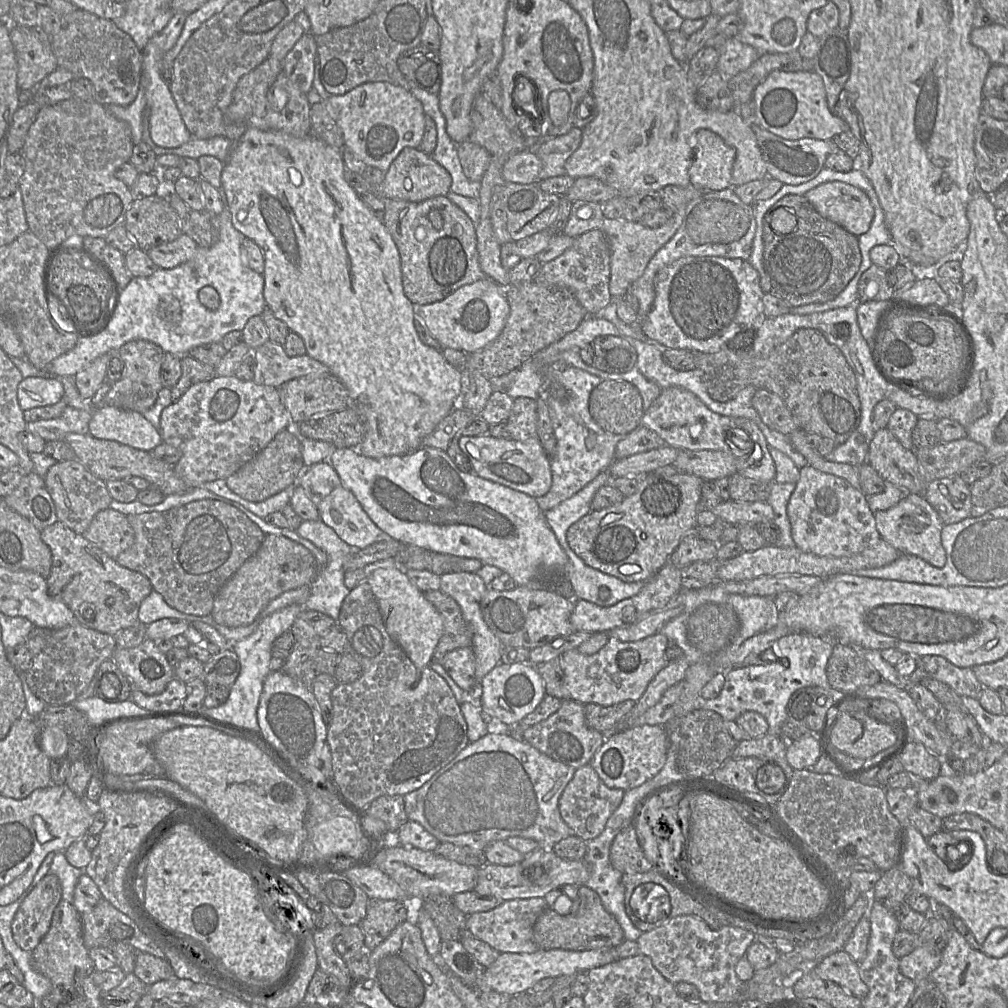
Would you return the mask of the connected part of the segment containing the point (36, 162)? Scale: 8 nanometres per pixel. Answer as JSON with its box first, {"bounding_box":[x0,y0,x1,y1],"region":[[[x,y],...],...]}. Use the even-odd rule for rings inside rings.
{"bounding_box":[19,100,133,253],"region":[[[94,100],[83,102],[83,112],[70,114],[62,110],[59,105],[44,106],[40,109],[34,123],[30,126],[23,148],[20,151],[25,166],[24,173],[19,180],[19,188],[22,194],[23,205],[29,231],[32,232],[52,253],[59,248],[63,248],[64,241],[73,235],[81,237],[103,237],[105,238],[113,229],[124,225],[126,213],[133,202],[131,188],[123,181],[117,179],[115,171],[124,163],[129,162],[133,151],[132,131],[130,125],[109,113],[104,105]]]}

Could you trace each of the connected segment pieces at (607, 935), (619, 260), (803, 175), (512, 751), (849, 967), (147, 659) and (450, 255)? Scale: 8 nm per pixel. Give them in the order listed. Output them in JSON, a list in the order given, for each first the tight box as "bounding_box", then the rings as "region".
[{"bounding_box":[533,885,625,950],"region":[[[584,885],[579,886],[576,901],[578,910],[575,914],[561,915],[548,907],[538,917],[533,926],[533,937],[539,950],[595,950],[603,947],[617,947],[625,940],[620,924],[605,910],[595,891]]]},{"bounding_box":[601,209,686,301],"region":[[[677,209],[665,225],[654,229],[644,226],[640,221],[604,218],[601,230],[607,237],[610,246],[609,290],[612,301],[624,297],[631,284],[644,273],[656,252],[672,239],[683,222],[686,212],[684,209]]]},{"bounding_box":[751,124,839,185],"region":[[[759,124],[751,125],[757,139],[769,178],[783,184],[799,185],[815,178],[825,167],[826,158],[839,151],[833,140],[800,139],[787,140],[762,128]]]},{"bounding_box":[403,733,576,850],"region":[[[488,733],[478,741],[469,742],[421,788],[403,796],[405,812],[409,821],[421,824],[441,843],[484,850],[494,841],[506,841],[509,837],[517,836],[536,841],[539,848],[553,850],[556,843],[574,835],[560,815],[559,799],[576,770],[553,760],[525,741],[516,740],[508,733]]]},{"bounding_box":[813,950,869,1000],"region":[[[844,950],[826,956],[813,970],[820,978],[837,983],[861,1000],[869,992],[868,986],[860,977],[858,963]]]},{"bounding_box":[112,638,175,695],"region":[[[148,638],[134,648],[117,646],[112,659],[132,685],[132,692],[139,690],[147,695],[158,695],[175,677],[166,654]]]},{"bounding_box":[383,196,487,304],"region":[[[446,196],[420,202],[385,200],[383,222],[398,248],[403,291],[413,304],[439,302],[462,286],[487,278],[479,264],[476,225]]]}]

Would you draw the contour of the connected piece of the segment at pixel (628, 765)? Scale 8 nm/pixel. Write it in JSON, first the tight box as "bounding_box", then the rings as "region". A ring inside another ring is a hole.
{"bounding_box":[589,726,669,791],"region":[[[663,726],[633,727],[608,734],[589,765],[607,787],[628,791],[642,785],[661,771],[666,762],[668,748],[669,741]]]}

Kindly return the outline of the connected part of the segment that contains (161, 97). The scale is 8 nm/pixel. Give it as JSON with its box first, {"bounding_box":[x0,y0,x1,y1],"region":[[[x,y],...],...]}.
{"bounding_box":[140,13,191,148],"region":[[[174,13],[169,23],[160,32],[153,35],[142,50],[142,72],[140,86],[144,88],[146,107],[150,109],[150,135],[155,144],[163,148],[176,148],[187,143],[191,134],[183,122],[179,109],[171,93],[169,83],[162,75],[162,58],[179,38],[187,13]]]}

